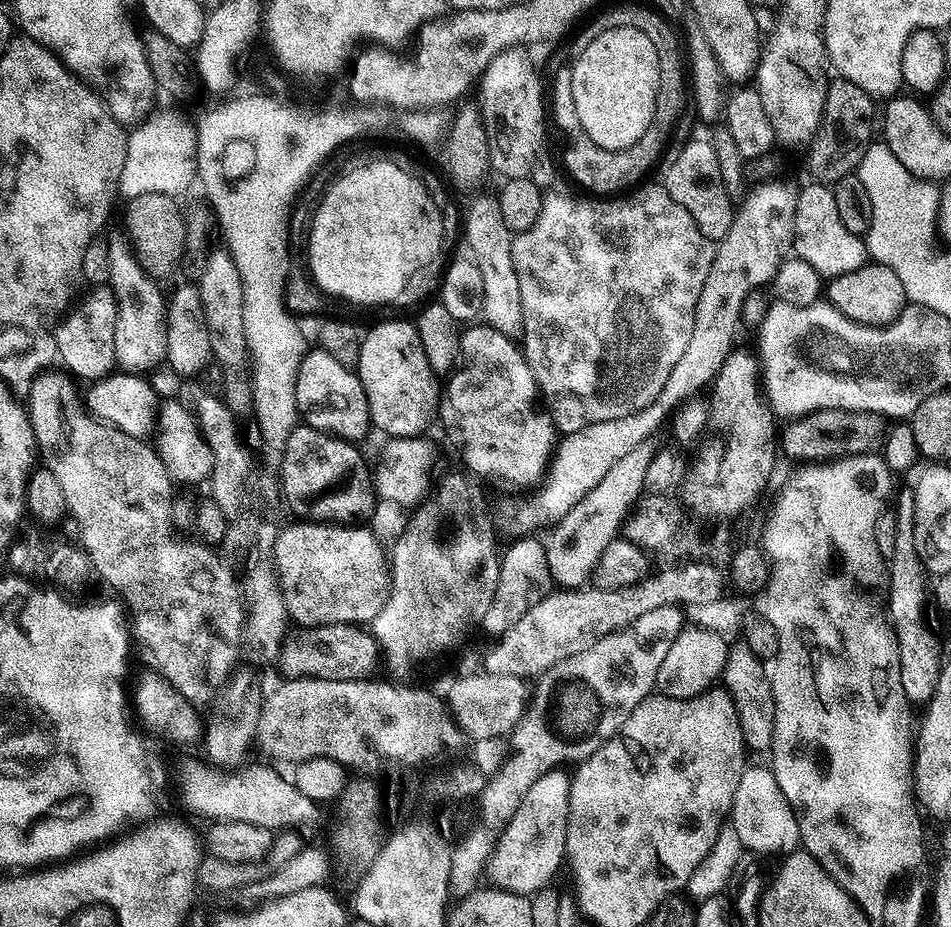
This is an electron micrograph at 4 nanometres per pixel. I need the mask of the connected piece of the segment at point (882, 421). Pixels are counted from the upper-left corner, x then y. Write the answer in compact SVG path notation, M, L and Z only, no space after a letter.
M827 408L808 416L793 419L788 429L782 432L782 452L808 462L824 462L841 456L876 454L884 447L889 421L876 412L866 410L842 410Z

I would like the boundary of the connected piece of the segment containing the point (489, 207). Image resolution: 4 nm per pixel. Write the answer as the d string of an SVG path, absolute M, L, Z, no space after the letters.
M480 194L464 216L464 240L468 243L470 258L482 274L482 320L494 330L519 341L524 334L522 289L518 287L518 270L514 270L512 237L514 233L502 222L500 201L495 195Z

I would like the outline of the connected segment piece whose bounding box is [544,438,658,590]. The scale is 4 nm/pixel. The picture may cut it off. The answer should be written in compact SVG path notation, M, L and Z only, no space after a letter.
M652 438L634 446L630 454L625 454L619 462L610 466L610 470L606 470L606 478L602 478L602 482L598 482L598 486L594 486L594 490L590 490L590 494L578 502L578 506L551 525L549 532L552 533L546 536L544 549L553 585L567 590L579 588L591 581L598 558L602 558L602 550L606 550L606 546L610 546L610 542L621 535L624 521L640 497L645 495L646 469L657 447L657 441Z

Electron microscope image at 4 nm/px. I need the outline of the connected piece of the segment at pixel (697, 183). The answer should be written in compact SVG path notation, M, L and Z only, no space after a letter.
M707 139L692 140L672 161L662 177L664 189L694 218L694 223L706 238L719 242L730 230L734 211L734 200L728 197L730 188L722 182L722 170L718 170L718 157L714 155L714 146Z

